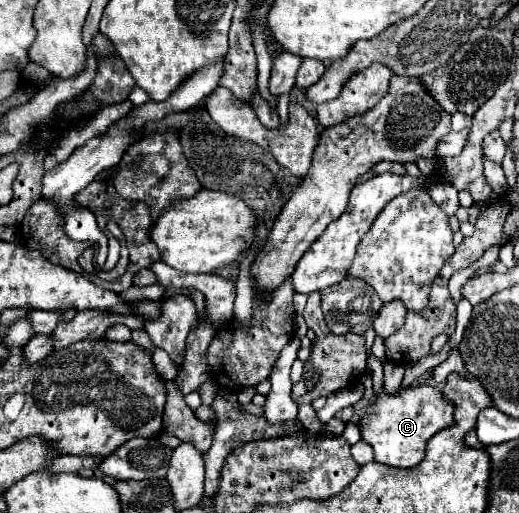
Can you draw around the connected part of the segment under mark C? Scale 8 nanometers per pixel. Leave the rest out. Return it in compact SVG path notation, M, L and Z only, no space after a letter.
M418 385L402 389L398 395L380 393L376 403L368 407L360 431L362 439L372 445L378 463L410 469L422 461L426 441L450 425L454 425L454 403L450 403L436 387Z

